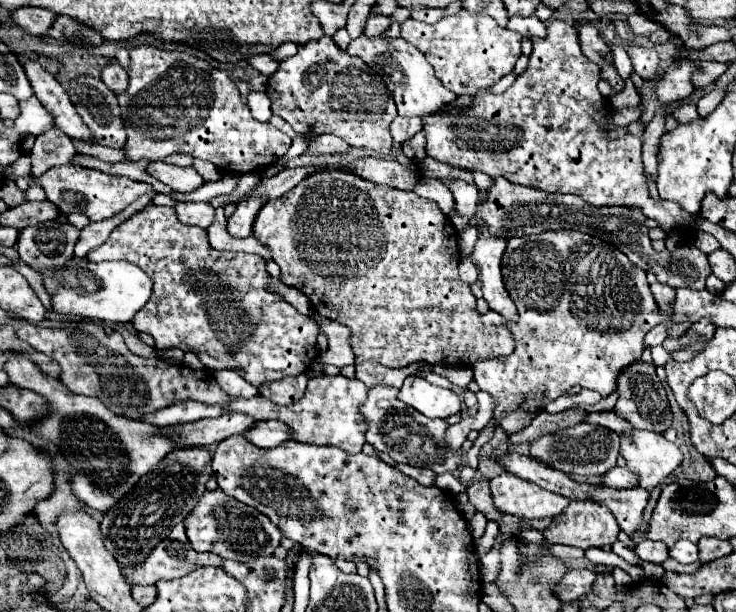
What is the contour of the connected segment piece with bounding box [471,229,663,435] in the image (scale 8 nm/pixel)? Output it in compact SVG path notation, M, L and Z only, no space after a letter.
M563 229L515 237L509 239L501 267L505 287L517 305L519 321L509 323L497 313L485 313L481 319L485 325L507 327L515 337L515 351L507 357L479 361L479 365L471 369L479 389L495 401L495 419L507 435L527 427L529 421L543 413L549 401L555 401L573 385L597 391L603 399L609 397L615 391L619 373L641 359L645 333L663 321L661 309L649 291L645 271L631 265L625 253L597 237Z

